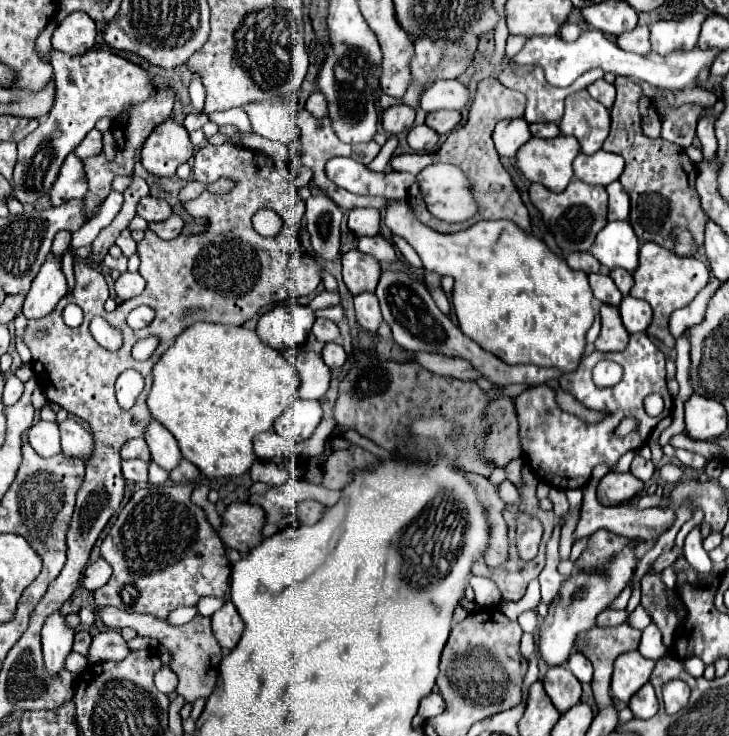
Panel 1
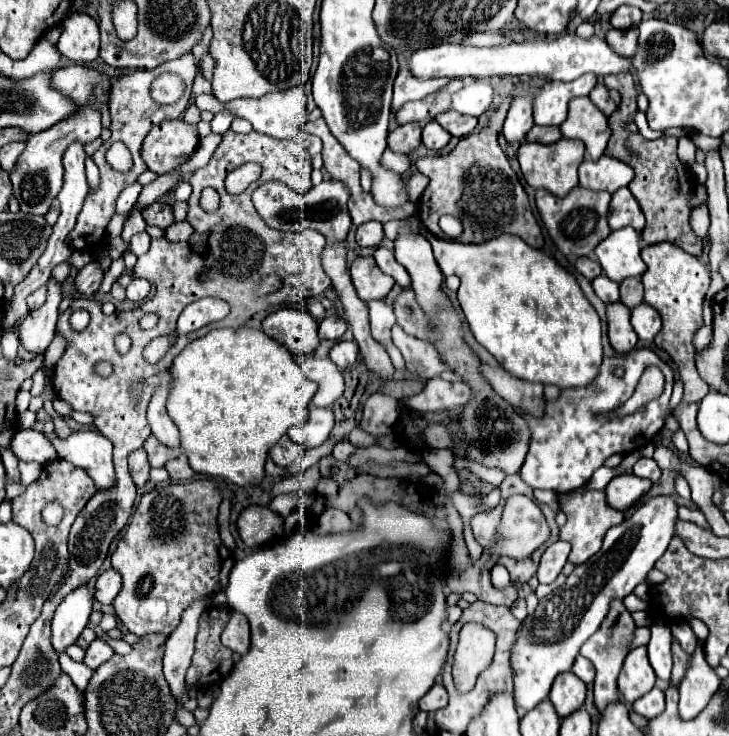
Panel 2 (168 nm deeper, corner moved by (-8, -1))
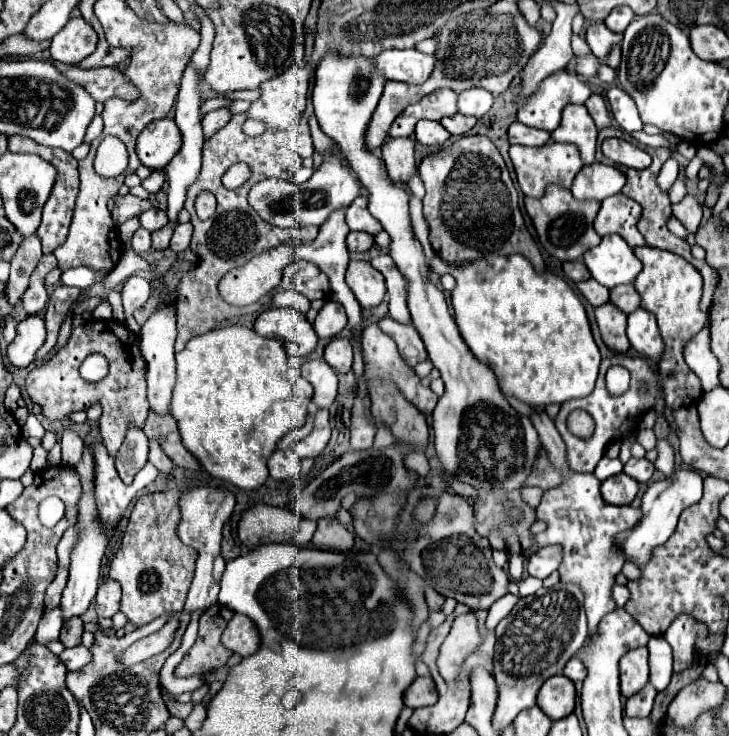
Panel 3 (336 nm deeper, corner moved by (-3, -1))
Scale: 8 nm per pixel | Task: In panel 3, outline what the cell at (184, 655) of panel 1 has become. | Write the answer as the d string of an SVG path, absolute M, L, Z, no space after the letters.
M219 609L205 611L199 619L199 635L195 645L185 653L183 661L175 669L175 677L189 677L197 673L209 673L211 669L223 667L231 657L231 651L221 645L221 633L227 621Z

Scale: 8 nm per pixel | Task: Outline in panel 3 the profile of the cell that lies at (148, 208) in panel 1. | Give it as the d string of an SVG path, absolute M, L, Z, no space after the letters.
M153 207L151 211L143 211L139 215L139 221L141 221L141 227L147 229L147 231L157 231L157 229L161 229L161 227L165 227L169 223L167 213L157 209L157 207Z

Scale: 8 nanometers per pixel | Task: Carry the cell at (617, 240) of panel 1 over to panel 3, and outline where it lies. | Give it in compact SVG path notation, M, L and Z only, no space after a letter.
M605 235L601 243L583 255L591 277L613 289L623 283L633 283L643 265L633 255L633 249L619 235Z

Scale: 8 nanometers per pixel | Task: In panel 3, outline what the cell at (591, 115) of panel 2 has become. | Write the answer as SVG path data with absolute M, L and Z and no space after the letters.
M567 105L563 109L563 121L559 129L551 133L557 143L573 143L581 151L581 159L585 165L595 161L595 145L597 145L597 127L587 113L585 105Z

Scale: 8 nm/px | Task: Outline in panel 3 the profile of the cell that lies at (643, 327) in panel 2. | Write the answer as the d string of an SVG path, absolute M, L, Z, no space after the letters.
M637 309L629 315L629 325L627 325L627 337L629 337L629 343L631 347L651 359L653 363L659 363L661 355L663 355L663 349L665 349L665 343L661 339L661 333L659 333L659 327L657 327L657 321L655 321L655 315L645 311L645 309Z

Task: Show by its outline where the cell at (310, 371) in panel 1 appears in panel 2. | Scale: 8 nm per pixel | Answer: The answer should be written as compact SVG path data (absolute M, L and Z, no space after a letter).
M308 357L302 363L302 371L308 379L318 383L318 391L312 399L316 407L330 407L344 393L344 377L338 371L338 367L330 363L330 359Z

